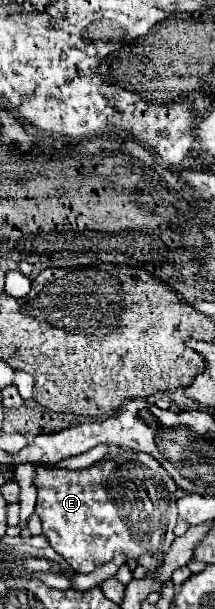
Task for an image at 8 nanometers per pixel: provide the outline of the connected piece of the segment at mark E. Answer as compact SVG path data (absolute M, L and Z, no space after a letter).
M124 452L84 470L36 466L34 486L38 488L36 514L42 520L42 534L76 572L88 574L110 562L114 550L123 550L126 560L136 560L152 578L162 564L156 557L164 554L150 550L167 551L176 538L172 530L178 516L178 486L148 454Z

